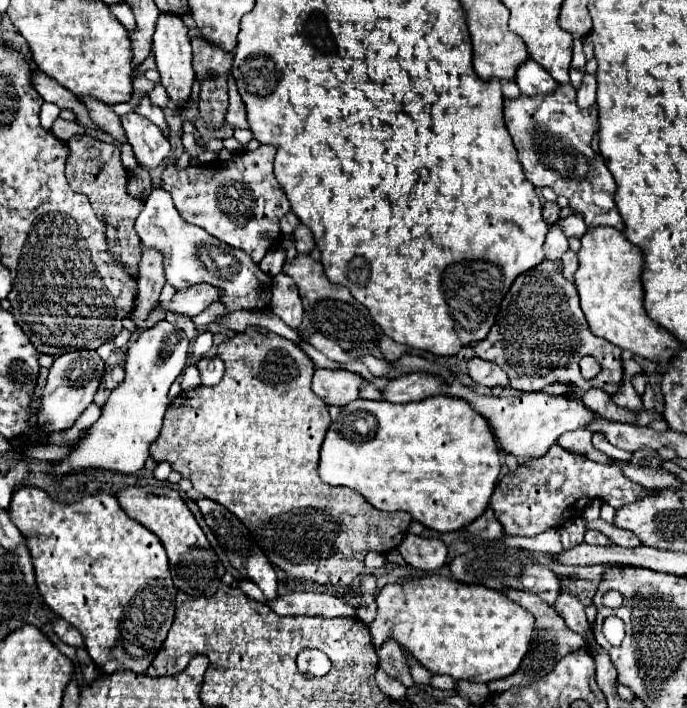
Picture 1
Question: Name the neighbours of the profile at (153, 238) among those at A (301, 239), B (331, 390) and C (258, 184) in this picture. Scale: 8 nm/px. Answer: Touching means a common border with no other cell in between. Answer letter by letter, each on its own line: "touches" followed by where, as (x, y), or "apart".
A: apart
B: apart
C: touches (205, 229)

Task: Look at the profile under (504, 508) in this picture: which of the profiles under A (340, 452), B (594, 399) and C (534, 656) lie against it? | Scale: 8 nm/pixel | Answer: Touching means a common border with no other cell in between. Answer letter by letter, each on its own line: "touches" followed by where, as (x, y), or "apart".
A: touches (492, 493)
B: apart
C: apart

